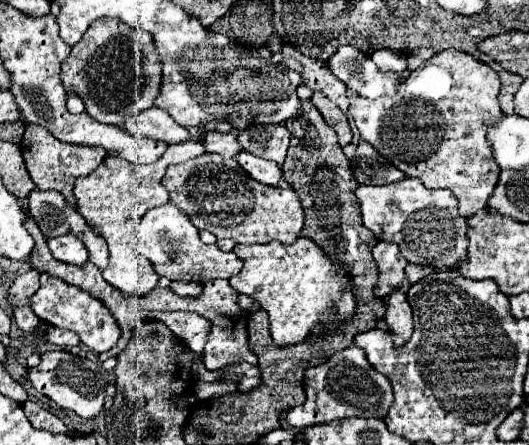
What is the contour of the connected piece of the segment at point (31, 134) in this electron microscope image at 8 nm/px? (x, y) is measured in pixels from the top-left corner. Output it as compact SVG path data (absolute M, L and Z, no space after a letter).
M26 125L26 133L24 133L24 139L20 143L20 149L22 149L22 155L26 159L28 173L30 173L32 181L36 183L36 187L42 191L46 191L46 189L60 191L75 209L77 209L77 205L72 187L74 187L76 177L88 175L90 171L94 171L108 155L106 149L102 149L102 147L64 143L64 141L54 139L48 131L42 131L40 127L30 127L30 125Z

